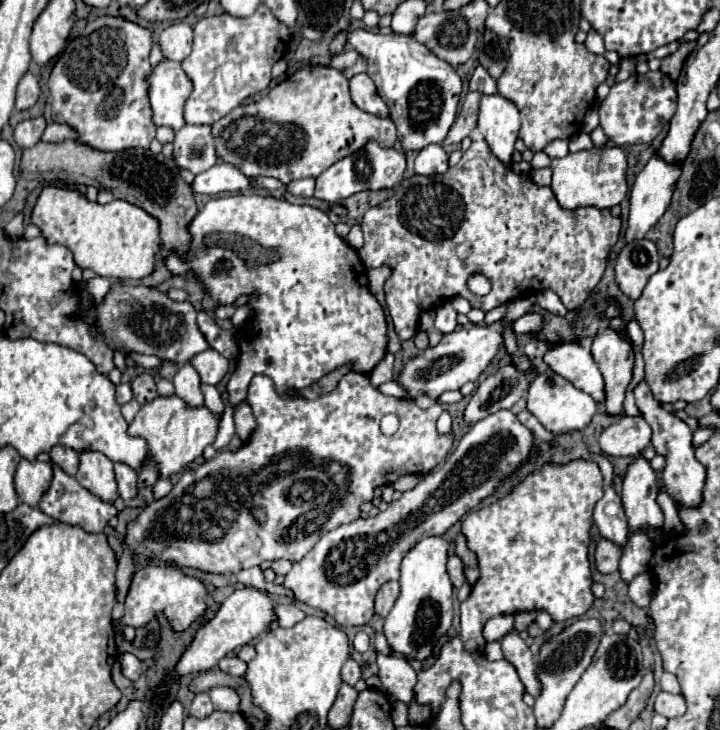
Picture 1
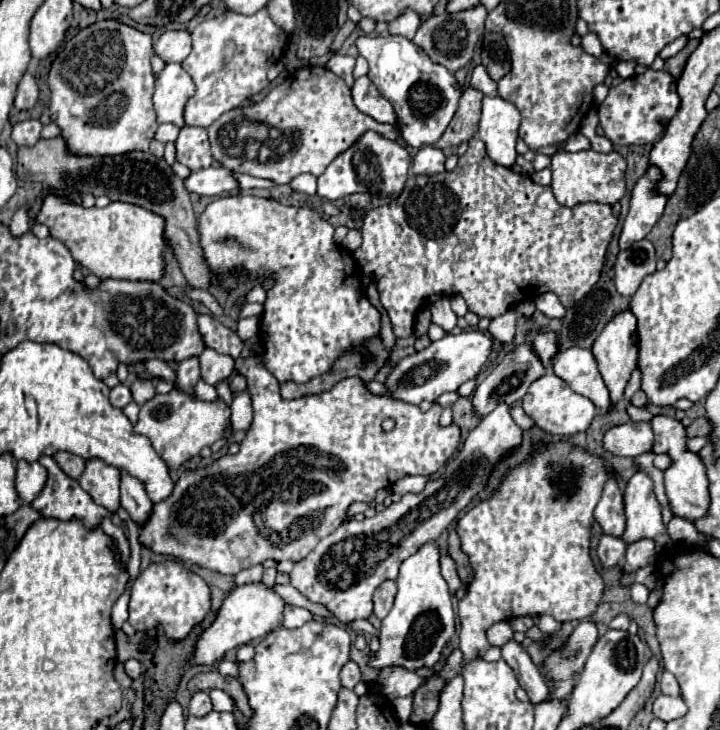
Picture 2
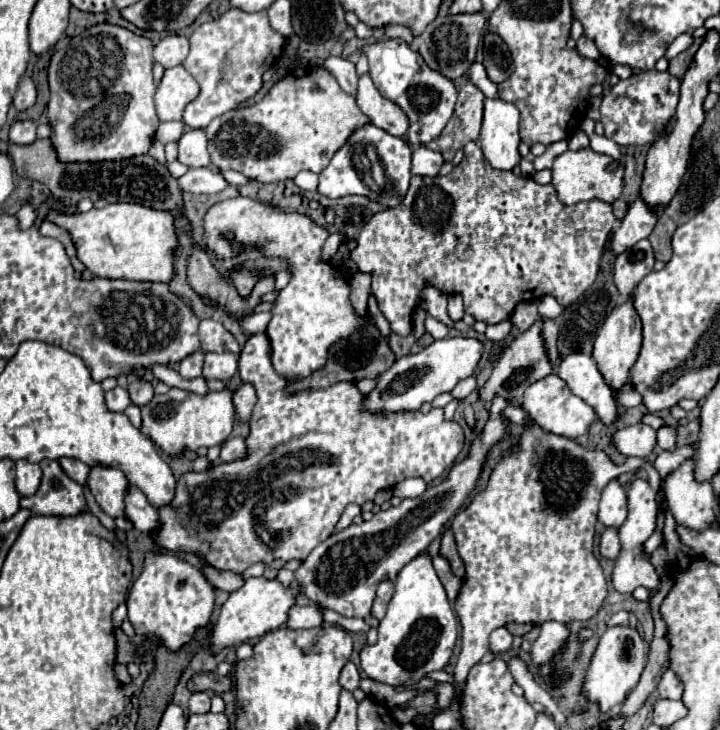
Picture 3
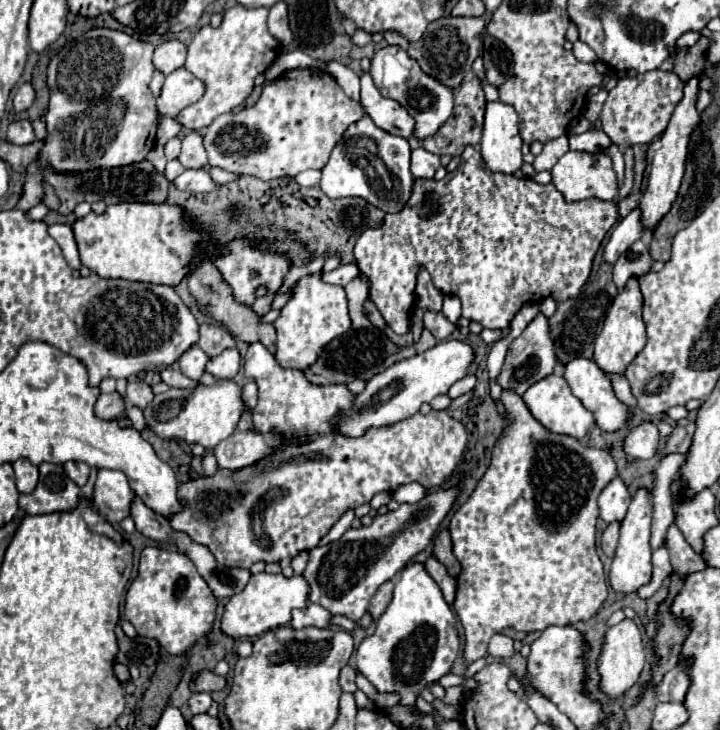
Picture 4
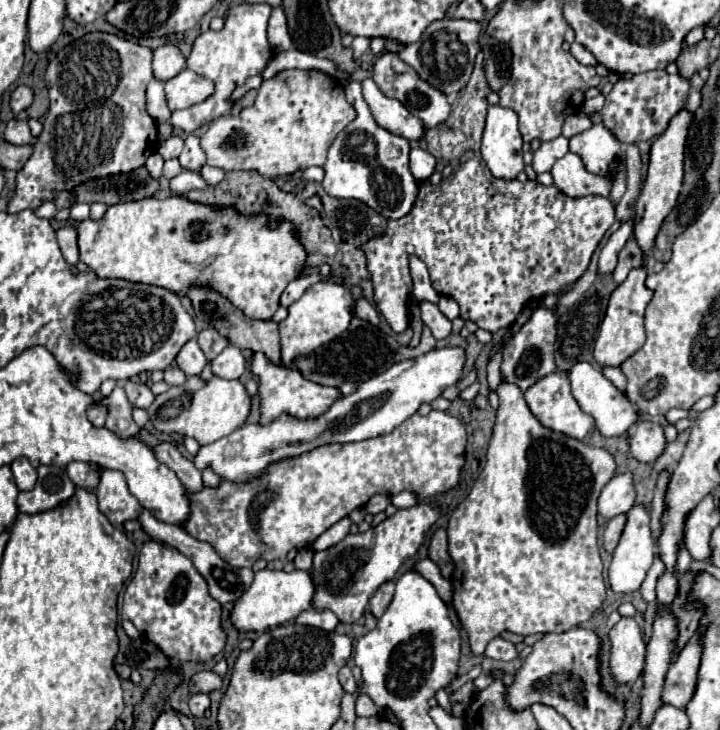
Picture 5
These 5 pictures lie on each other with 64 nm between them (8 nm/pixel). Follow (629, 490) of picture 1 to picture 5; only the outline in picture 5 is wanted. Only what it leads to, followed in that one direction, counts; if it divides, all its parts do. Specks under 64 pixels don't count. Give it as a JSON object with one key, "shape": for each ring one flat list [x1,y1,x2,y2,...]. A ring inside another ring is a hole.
{"shape":[[634,504,628,514,626,514,626,526,624,532,620,536,620,542,614,550,612,556,612,564,608,568,608,582,610,588,618,594,628,594,640,588,640,584,646,578,646,572,652,566,652,558,654,558,654,542,650,536,650,512,646,508,646,504]]}

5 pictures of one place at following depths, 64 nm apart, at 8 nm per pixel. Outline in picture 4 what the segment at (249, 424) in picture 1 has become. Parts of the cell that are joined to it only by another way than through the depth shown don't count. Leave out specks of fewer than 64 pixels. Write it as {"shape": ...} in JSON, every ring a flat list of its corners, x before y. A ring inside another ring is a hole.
{"shape":[[248,382,242,388,242,400,244,400,244,410,252,410,256,406,256,384]]}

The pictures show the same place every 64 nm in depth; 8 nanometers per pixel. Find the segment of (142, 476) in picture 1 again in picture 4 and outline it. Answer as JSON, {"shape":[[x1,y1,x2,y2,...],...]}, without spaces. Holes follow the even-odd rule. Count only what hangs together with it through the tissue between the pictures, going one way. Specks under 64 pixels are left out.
{"shape":[[216,380,212,386,198,386,194,390,170,388,164,394,156,394,152,404,144,408,146,428,162,440,184,440,188,444,202,444,214,448,220,440,226,440,242,416,240,386,232,380]]}

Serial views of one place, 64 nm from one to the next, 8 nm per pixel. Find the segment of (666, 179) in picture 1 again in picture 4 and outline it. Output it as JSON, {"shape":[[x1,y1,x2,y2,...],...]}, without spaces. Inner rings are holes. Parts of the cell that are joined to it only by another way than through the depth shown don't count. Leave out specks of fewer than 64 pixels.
{"shape":[[634,208,612,232,606,248,604,248,604,260,614,264,618,256,628,250,636,240,648,236,648,230,642,224,642,212,640,208]]}

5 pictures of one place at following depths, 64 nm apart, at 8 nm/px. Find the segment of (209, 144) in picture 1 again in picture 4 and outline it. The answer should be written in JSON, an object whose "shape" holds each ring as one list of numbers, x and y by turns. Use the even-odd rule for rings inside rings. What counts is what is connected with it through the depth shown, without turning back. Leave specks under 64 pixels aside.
{"shape":[[188,132,182,140,182,152,180,162,184,168,206,168,208,166,208,154,202,144,202,134]]}

